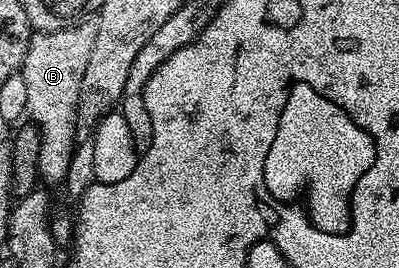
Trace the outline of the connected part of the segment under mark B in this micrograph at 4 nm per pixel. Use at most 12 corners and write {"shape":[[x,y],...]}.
{"shape":[[97,24],[35,32],[20,72],[42,132],[38,175],[62,183]]}

